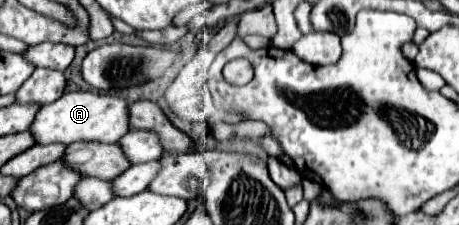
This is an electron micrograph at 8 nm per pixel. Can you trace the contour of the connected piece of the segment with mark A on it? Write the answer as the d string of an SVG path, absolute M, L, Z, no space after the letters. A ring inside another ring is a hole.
M65 92L57 102L41 106L35 122L31 124L31 134L39 144L53 142L79 142L79 140L95 140L95 142L119 142L129 132L129 104L125 98L113 94L97 94L97 92Z

